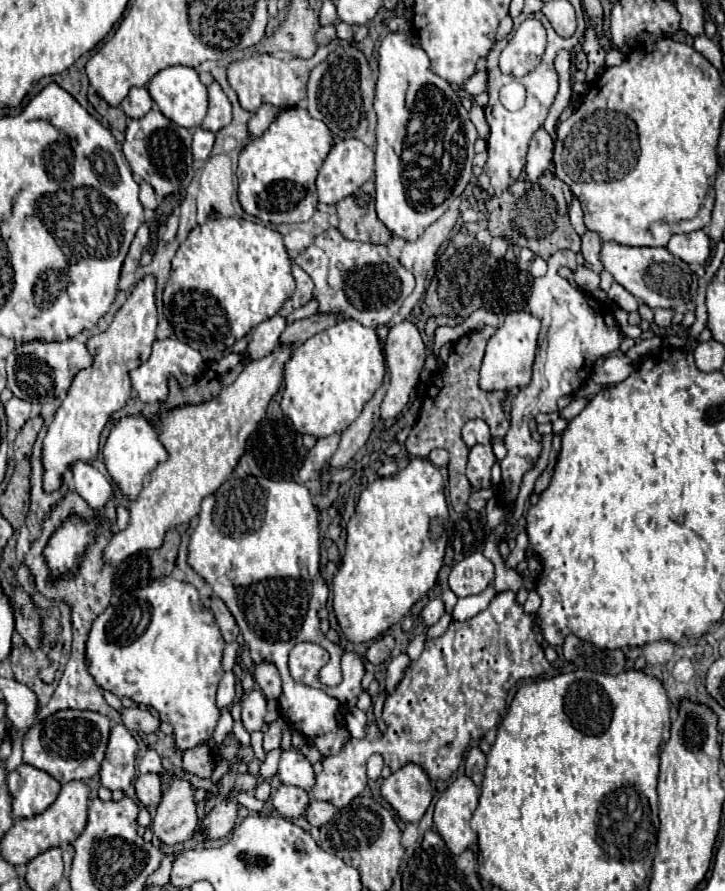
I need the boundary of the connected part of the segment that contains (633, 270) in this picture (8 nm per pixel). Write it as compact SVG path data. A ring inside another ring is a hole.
M603 243L601 261L619 285L651 309L675 309L697 297L697 275L685 261L673 257L665 247L625 247L619 243Z

